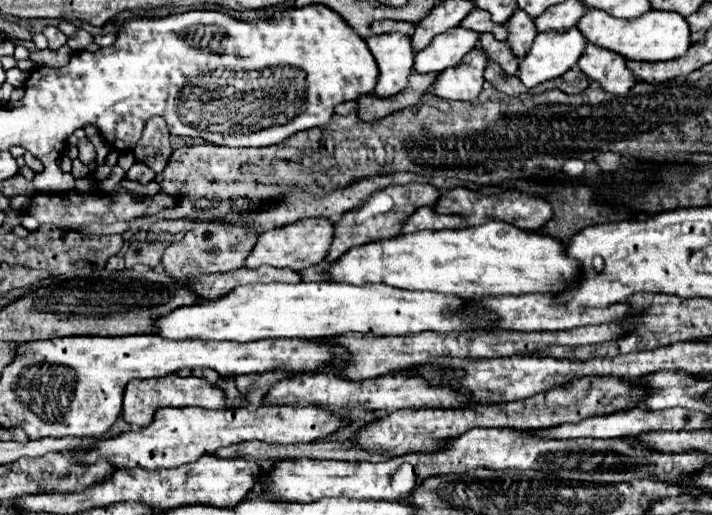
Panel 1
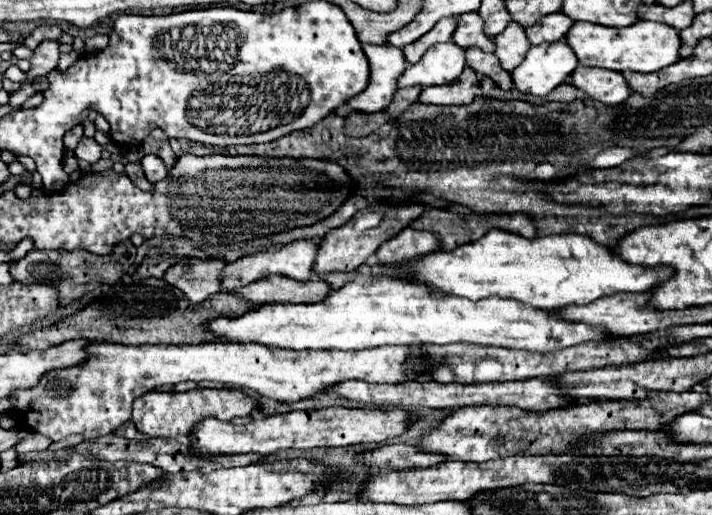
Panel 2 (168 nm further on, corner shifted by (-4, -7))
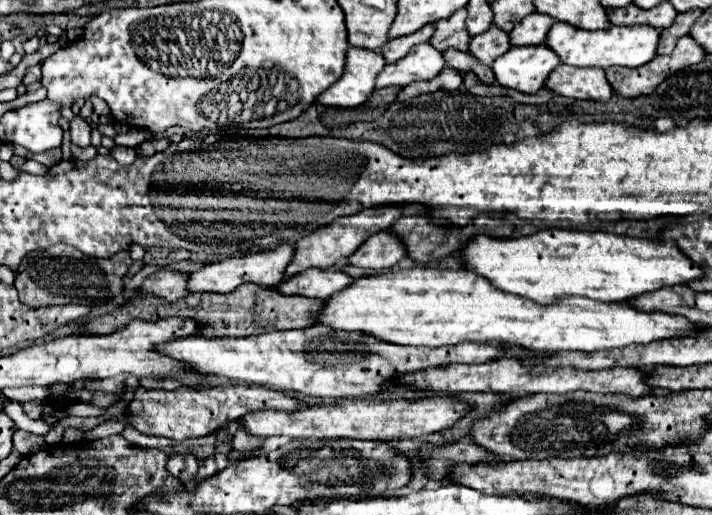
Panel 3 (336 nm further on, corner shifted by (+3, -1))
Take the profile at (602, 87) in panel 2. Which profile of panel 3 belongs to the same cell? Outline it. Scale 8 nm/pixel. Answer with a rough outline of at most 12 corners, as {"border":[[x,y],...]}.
{"border":[[552,70],[544,86],[576,100],[608,102],[604,70]]}

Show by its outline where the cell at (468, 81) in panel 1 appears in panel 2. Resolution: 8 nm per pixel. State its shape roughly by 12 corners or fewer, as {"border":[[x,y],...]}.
{"border":[[465,68],[445,86],[423,88],[425,104],[471,104],[479,76]]}

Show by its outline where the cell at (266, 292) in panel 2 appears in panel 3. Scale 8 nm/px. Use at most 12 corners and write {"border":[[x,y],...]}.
{"border":[[308,268],[278,286],[282,294],[328,300],[354,280],[342,270]]}

